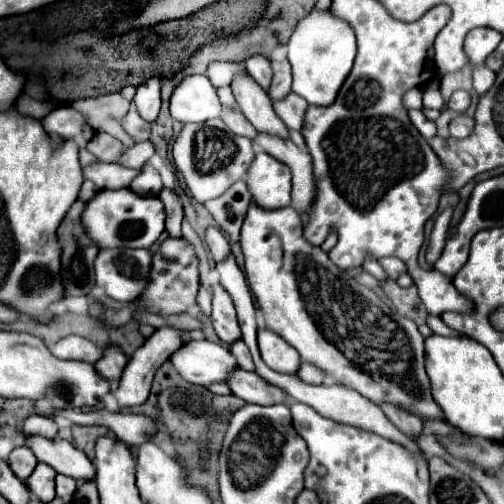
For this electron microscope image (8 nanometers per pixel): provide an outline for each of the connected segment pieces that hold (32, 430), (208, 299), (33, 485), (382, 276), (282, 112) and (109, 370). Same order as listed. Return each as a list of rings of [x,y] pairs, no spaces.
[[[30,415],[24,425],[22,425],[24,435],[42,435],[48,439],[54,439],[58,433],[58,425],[54,423],[52,417],[42,417],[42,415]]]
[[[200,285],[200,291],[198,291],[198,297],[196,297],[196,303],[200,305],[200,309],[202,309],[202,313],[204,315],[208,315],[210,317],[210,303],[212,303],[212,293],[204,287],[204,285]]]
[[[38,463],[34,473],[28,477],[28,487],[30,491],[42,501],[42,503],[48,503],[56,497],[54,493],[54,477],[56,477],[56,471],[52,471],[52,467],[44,465],[44,463]]]
[[[368,257],[368,259],[366,259],[366,263],[364,263],[362,267],[364,267],[368,273],[372,273],[372,275],[374,275],[374,277],[376,277],[380,283],[384,283],[384,281],[388,279],[386,271],[382,269],[382,265],[380,265],[376,259],[372,259],[372,257]]]
[[[290,93],[290,95],[288,95],[286,99],[282,99],[282,101],[274,101],[274,111],[276,111],[276,115],[278,115],[290,129],[296,129],[296,131],[302,131],[306,109],[308,109],[308,103],[306,103],[302,97],[298,97],[296,93]]]
[[[108,347],[104,351],[104,357],[94,367],[102,379],[108,379],[110,383],[116,385],[120,381],[120,375],[122,375],[126,363],[128,363],[128,357],[118,347]]]

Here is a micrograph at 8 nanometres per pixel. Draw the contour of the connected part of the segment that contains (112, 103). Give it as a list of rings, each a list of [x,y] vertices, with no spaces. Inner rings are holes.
[[[120,93],[74,101],[72,107],[88,115],[88,123],[94,131],[110,133],[112,137],[120,139],[126,147],[134,145],[134,141],[128,135],[124,135],[124,129],[120,127],[120,121],[128,113],[128,107],[130,107],[130,101],[126,101]]]

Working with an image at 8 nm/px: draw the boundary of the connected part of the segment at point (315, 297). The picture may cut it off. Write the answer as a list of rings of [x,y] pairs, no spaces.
[[[252,203],[242,225],[240,247],[246,259],[248,285],[264,315],[266,329],[274,331],[300,351],[302,361],[314,363],[338,383],[346,387],[350,385],[350,389],[356,389],[374,403],[390,401],[420,419],[444,419],[444,413],[430,393],[430,379],[424,371],[424,337],[420,335],[418,325],[406,317],[394,315],[376,293],[356,279],[348,277],[346,285],[346,271],[340,271],[320,247],[314,247],[304,239],[300,215],[292,207],[264,211]]]

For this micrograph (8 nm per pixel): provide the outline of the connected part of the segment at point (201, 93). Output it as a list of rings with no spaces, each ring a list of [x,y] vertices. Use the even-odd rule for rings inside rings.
[[[204,75],[184,77],[170,99],[170,113],[180,123],[206,123],[220,117],[220,101],[210,79]]]

